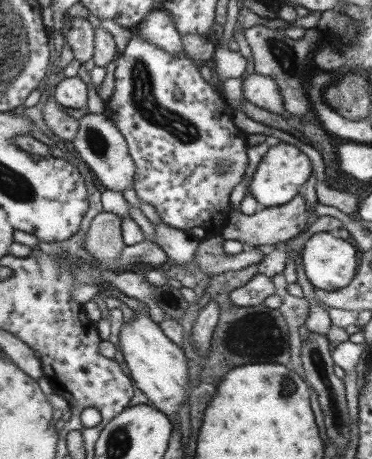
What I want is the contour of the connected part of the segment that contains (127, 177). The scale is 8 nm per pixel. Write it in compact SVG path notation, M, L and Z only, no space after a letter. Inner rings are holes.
M87 111L82 118L78 119L78 131L72 143L82 161L100 179L104 187L118 193L122 193L124 189L133 189L136 164L128 154L125 137L104 113L95 114Z

